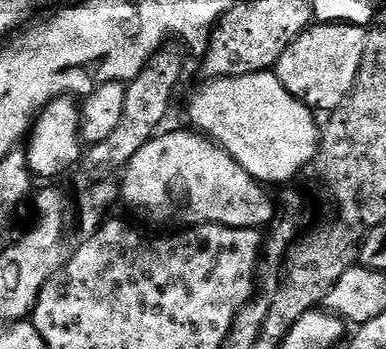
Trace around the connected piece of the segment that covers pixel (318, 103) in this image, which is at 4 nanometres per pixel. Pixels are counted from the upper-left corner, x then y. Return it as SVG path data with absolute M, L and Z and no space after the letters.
M315 23L280 54L276 65L279 82L307 108L323 114L335 112L350 97L360 74L366 34L367 29L357 24Z

